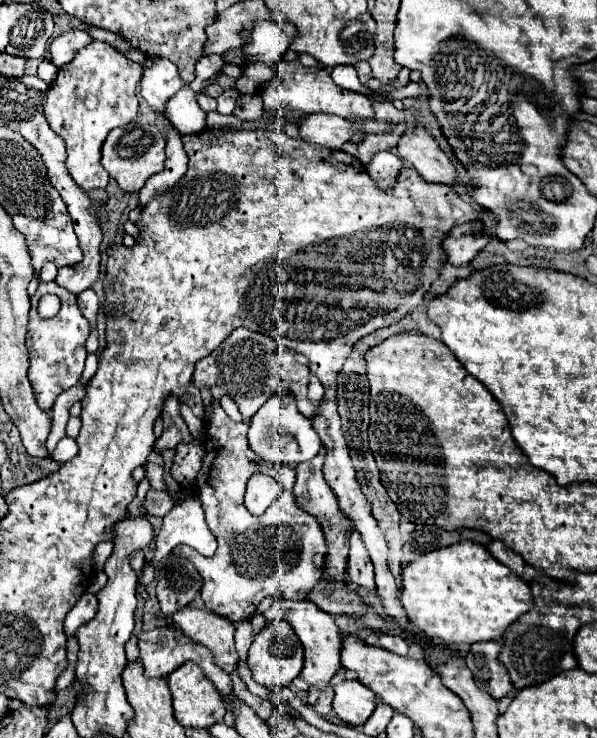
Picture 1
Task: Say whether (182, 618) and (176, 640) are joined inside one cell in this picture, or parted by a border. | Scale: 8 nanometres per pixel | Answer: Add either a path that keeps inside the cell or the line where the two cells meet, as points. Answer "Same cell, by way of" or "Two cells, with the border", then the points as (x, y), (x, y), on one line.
Two cells, with the border (173, 626), (180, 628), (190, 639), (208, 647), (213, 653), (216, 665), (229, 674)

